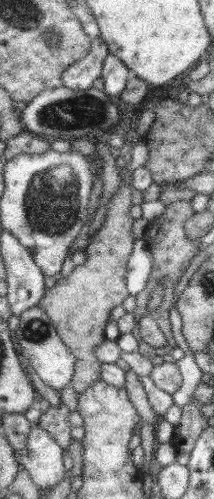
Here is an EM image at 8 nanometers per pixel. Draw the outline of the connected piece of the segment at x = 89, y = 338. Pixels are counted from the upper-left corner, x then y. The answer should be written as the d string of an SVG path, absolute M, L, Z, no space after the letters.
M121 180L120 188L107 204L102 226L91 234L90 244L83 250L86 255L83 265L76 265L69 275L46 289L36 304L50 317L57 335L75 356L75 369L69 387L78 393L101 380L101 362L95 355L95 348L106 339L105 326L110 312L115 306L122 305L122 301L129 295L126 286L127 262L135 242L131 233L135 220L130 215L133 189Z

